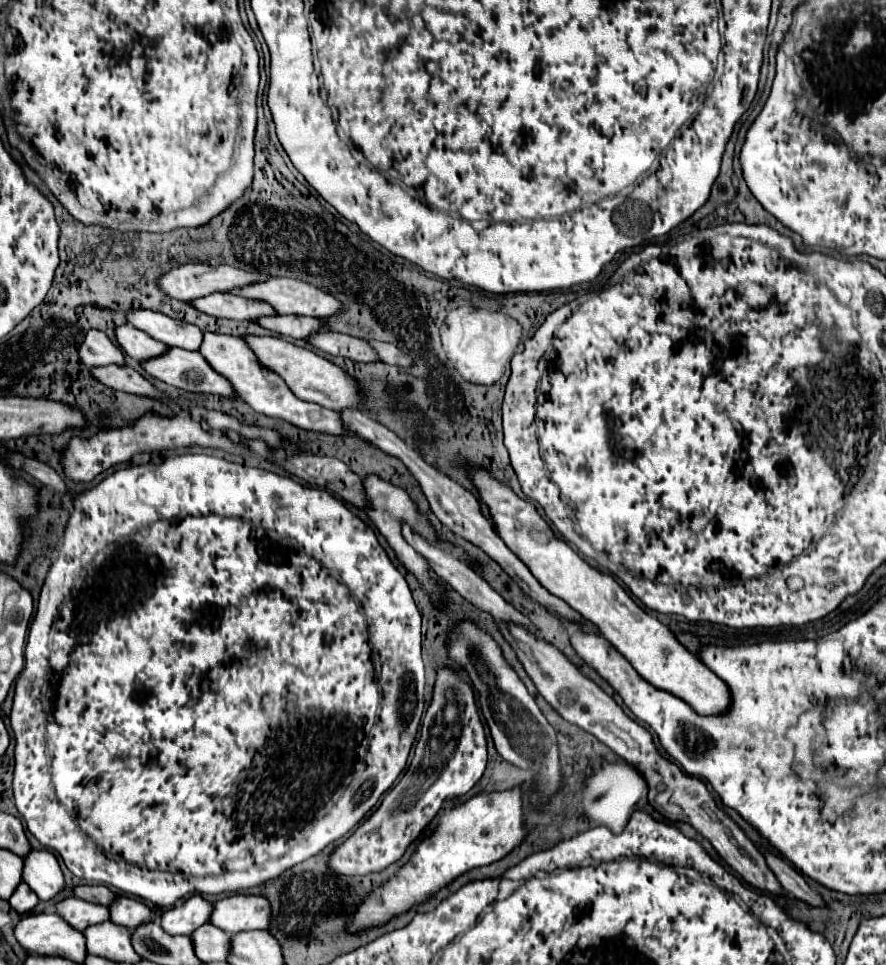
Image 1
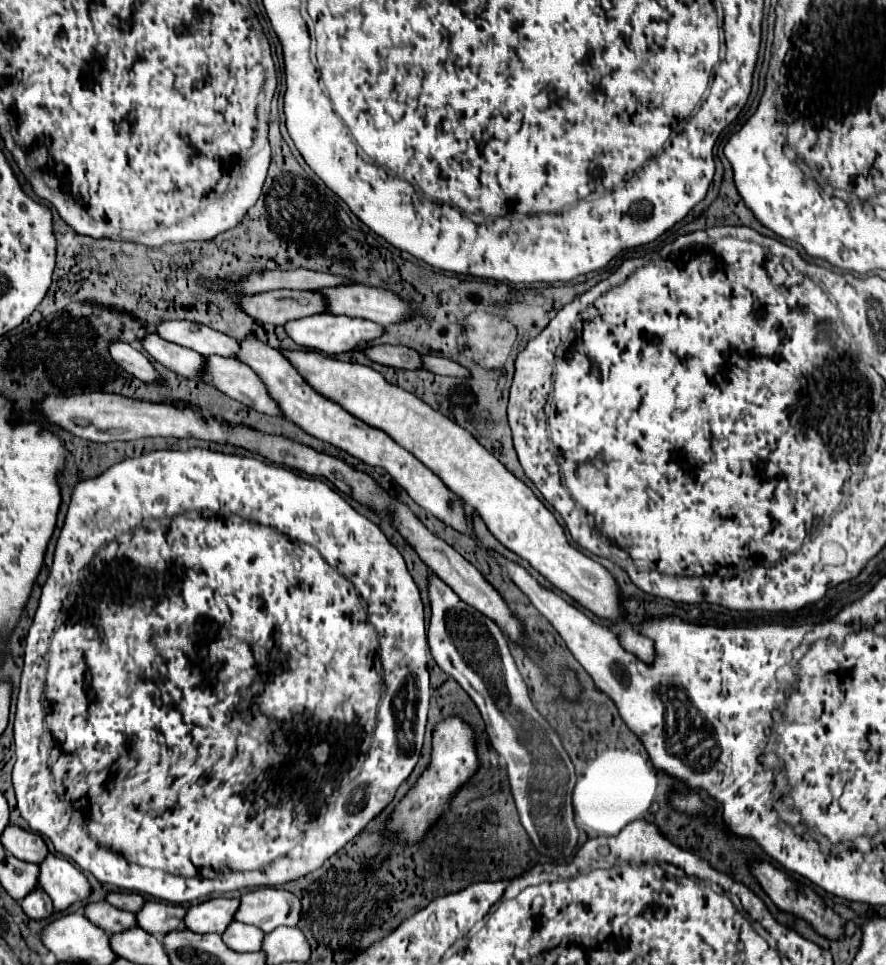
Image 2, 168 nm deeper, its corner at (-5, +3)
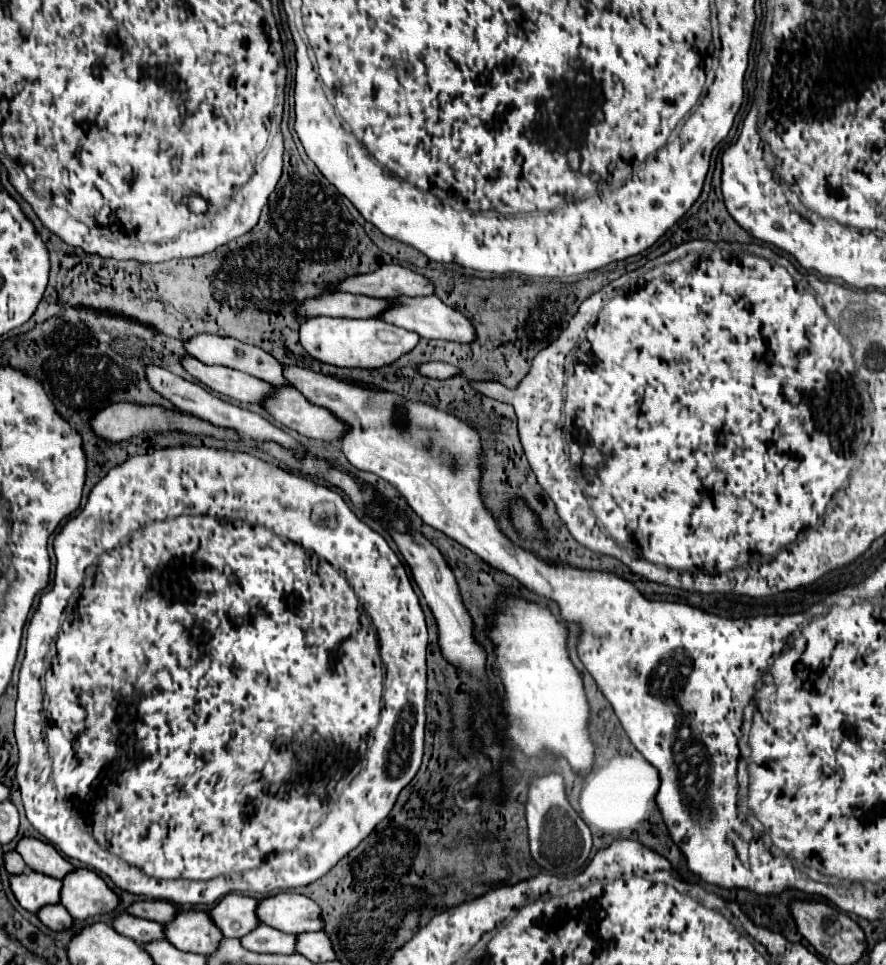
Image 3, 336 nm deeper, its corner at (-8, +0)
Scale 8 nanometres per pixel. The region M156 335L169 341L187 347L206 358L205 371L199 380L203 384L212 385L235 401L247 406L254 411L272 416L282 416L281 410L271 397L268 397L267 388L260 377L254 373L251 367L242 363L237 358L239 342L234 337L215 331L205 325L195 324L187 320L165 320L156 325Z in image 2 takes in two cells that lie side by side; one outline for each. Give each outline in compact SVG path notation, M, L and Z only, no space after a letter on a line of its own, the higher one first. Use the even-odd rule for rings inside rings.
M165 320L156 325L156 335L187 347L203 358L222 356L236 358L239 342L234 337L215 331L205 325L195 324L187 320Z
M207 356L205 371L199 380L254 411L282 416L277 403L268 397L267 388L260 377L237 357Z

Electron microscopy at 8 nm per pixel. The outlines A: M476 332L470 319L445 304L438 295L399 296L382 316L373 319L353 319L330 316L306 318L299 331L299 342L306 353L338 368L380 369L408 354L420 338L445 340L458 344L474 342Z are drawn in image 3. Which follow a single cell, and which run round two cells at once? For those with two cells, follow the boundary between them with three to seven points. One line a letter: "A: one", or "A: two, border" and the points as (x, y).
A: two, border (379, 319), (415, 331), (421, 337)

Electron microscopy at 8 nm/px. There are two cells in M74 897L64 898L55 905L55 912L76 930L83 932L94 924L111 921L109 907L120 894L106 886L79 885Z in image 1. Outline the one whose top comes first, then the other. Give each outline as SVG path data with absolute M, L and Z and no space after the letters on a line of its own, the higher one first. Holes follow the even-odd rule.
M79 885L74 889L73 894L75 897L86 902L102 905L105 908L109 908L113 905L113 902L118 899L120 894L112 892L112 890L106 886L97 885Z
M75 896L60 900L55 907L55 912L80 932L94 924L111 921L109 908Z

